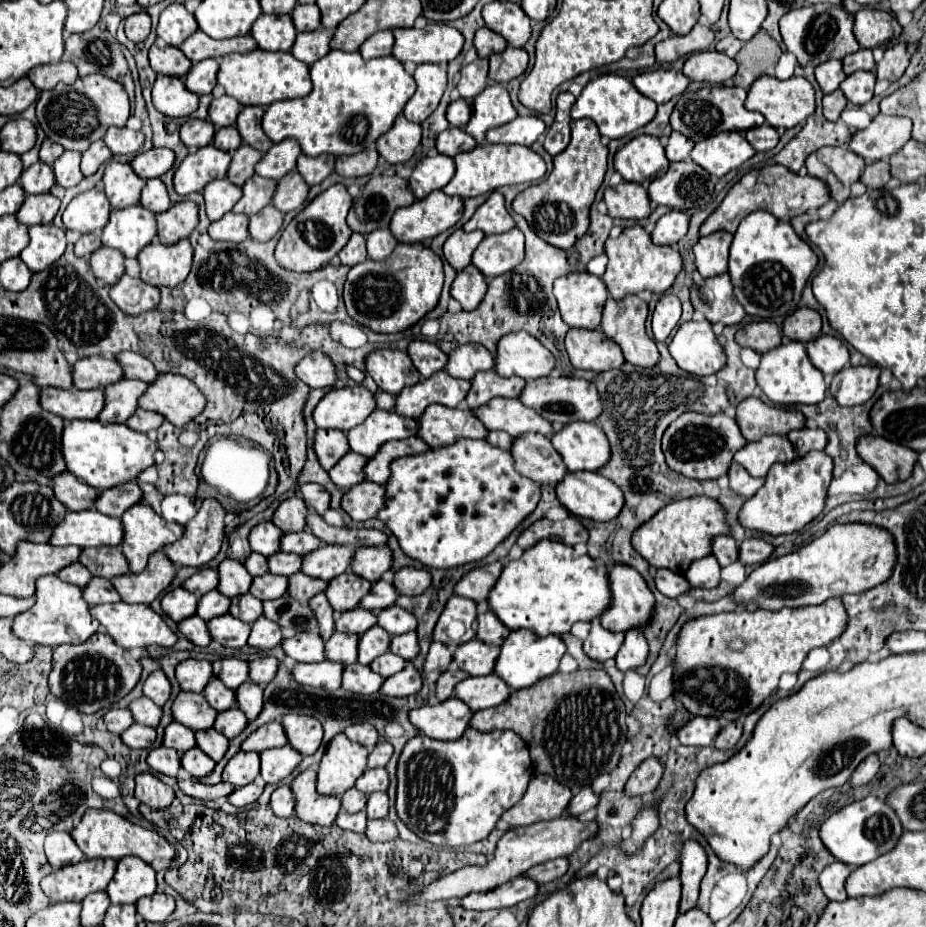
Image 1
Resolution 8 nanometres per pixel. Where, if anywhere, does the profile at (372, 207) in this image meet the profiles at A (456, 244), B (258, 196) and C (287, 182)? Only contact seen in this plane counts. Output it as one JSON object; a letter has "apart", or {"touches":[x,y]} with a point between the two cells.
{"A":"apart","B":"apart","C":"apart"}

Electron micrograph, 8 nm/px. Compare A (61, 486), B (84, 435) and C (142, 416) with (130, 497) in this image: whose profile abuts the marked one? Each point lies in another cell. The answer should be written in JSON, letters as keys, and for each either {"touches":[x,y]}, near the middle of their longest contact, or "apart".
{"A":{"touches":[95,500]},"B":{"touches":[117,486]},"C":"apart"}

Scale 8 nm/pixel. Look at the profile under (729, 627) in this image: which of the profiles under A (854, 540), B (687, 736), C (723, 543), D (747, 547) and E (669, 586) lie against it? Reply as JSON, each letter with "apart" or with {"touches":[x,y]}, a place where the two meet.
{"A":{"touches":[798,606]},"B":{"touches":[708,716]},"C":"apart","D":"apart","E":"apart"}

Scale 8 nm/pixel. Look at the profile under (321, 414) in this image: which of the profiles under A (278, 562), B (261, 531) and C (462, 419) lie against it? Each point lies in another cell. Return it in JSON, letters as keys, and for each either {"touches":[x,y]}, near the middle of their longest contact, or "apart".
{"A":"apart","B":"apart","C":"apart"}

